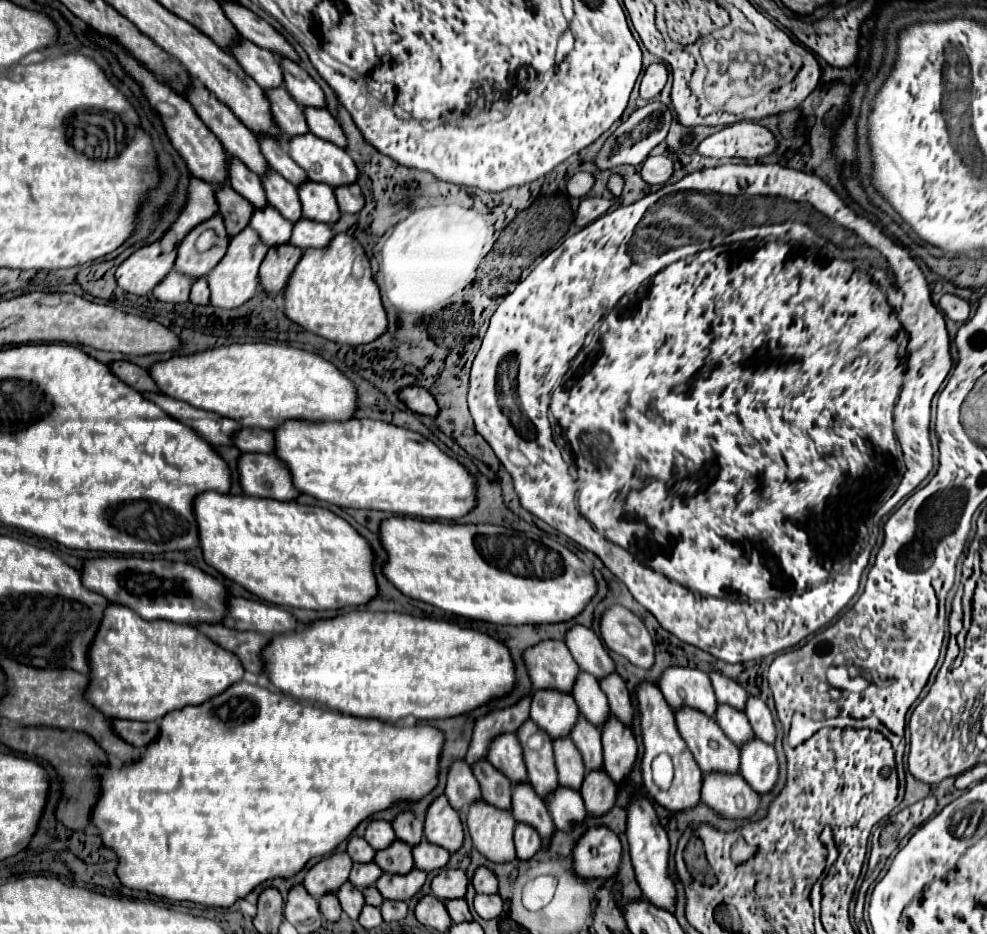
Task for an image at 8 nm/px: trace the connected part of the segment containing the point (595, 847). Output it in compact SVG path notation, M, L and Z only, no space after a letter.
M593 826L573 846L571 860L581 878L611 878L619 868L621 842L607 826Z

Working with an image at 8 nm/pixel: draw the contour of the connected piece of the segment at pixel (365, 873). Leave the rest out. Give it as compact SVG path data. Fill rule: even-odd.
M355 862L353 868L351 868L351 874L349 874L349 880L351 880L355 886L365 888L365 886L375 884L375 880L379 878L379 874L383 874L383 872L379 870L379 866L375 866L375 862L367 862L367 864Z

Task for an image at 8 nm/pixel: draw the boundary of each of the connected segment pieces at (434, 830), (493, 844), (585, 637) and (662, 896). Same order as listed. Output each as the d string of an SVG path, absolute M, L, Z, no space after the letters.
M445 794L437 796L425 814L425 838L445 850L459 850L463 844L463 826L457 810L449 804Z
M485 800L473 802L467 814L467 828L473 846L491 862L505 862L515 858L513 828L515 818L511 810L489 806Z
M575 624L565 632L563 642L569 648L571 656L575 658L575 662L579 664L579 668L585 672L591 672L597 680L615 670L613 660L609 658L601 638L597 638L593 630L581 624Z
M637 788L631 794L631 800L625 810L627 810L627 832L625 834L627 834L627 842L629 842L629 854L631 854L631 862L635 868L637 882L643 890L643 896L649 902L655 902L655 906L673 912L675 884L673 884L673 880L669 880L669 874L667 874L667 858L669 858L667 834L665 834L663 826L659 824L659 818L641 788Z

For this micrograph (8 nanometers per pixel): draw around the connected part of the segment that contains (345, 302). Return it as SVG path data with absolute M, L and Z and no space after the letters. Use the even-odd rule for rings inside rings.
M339 232L327 246L303 252L283 290L285 314L305 330L337 344L367 344L387 330L379 288L373 280L369 258L355 236Z

